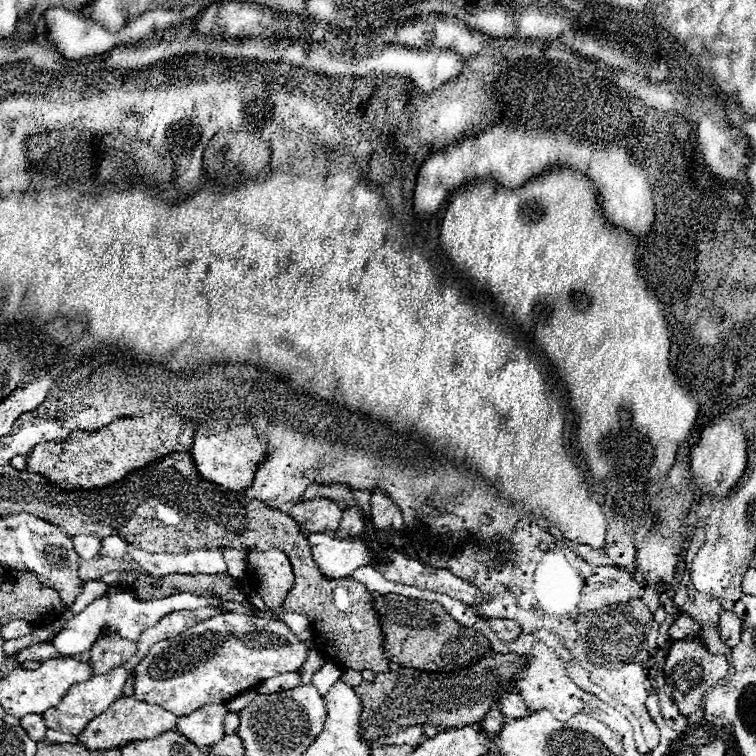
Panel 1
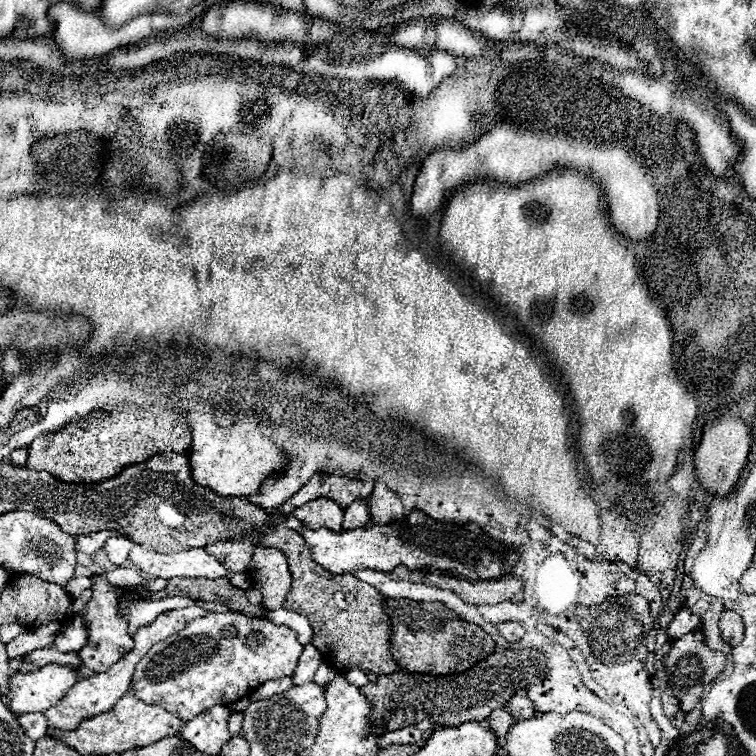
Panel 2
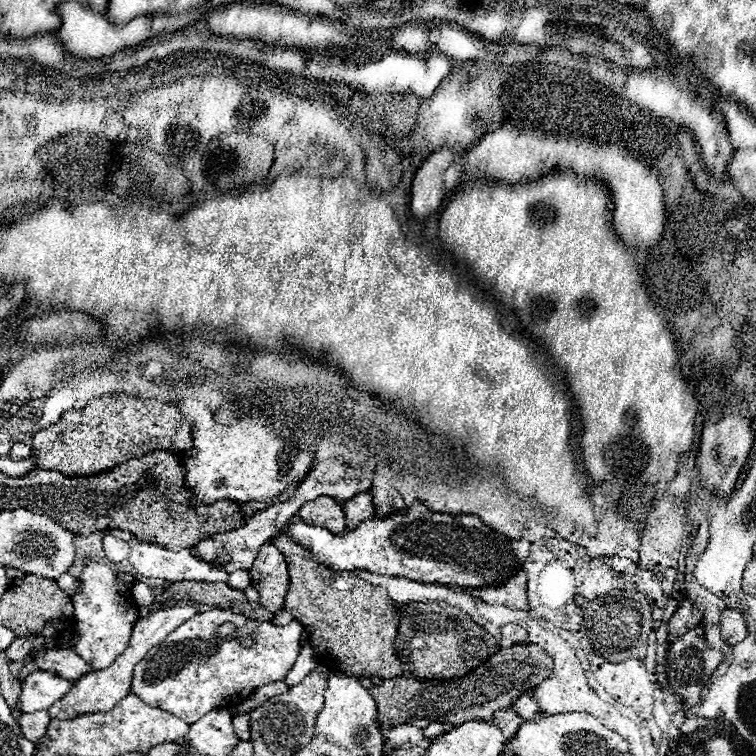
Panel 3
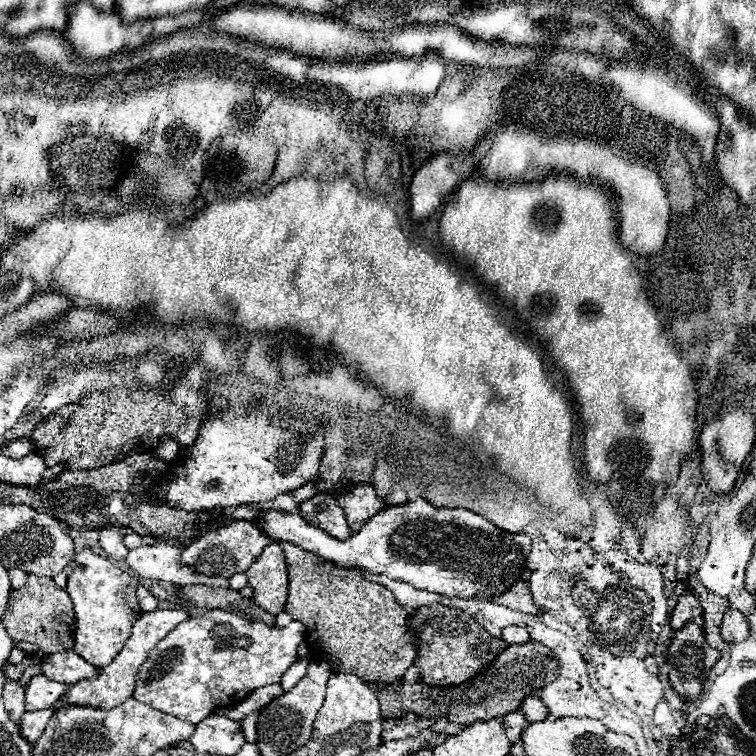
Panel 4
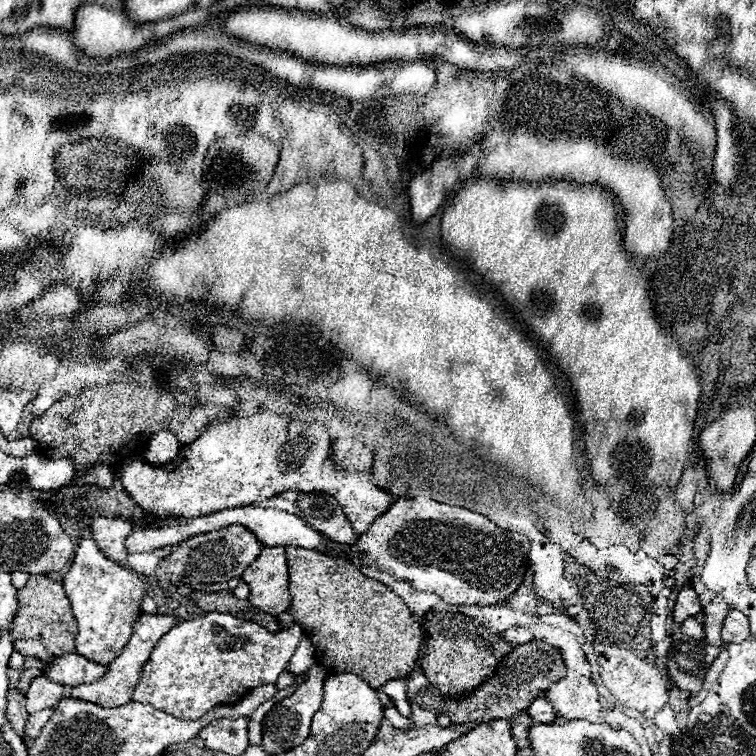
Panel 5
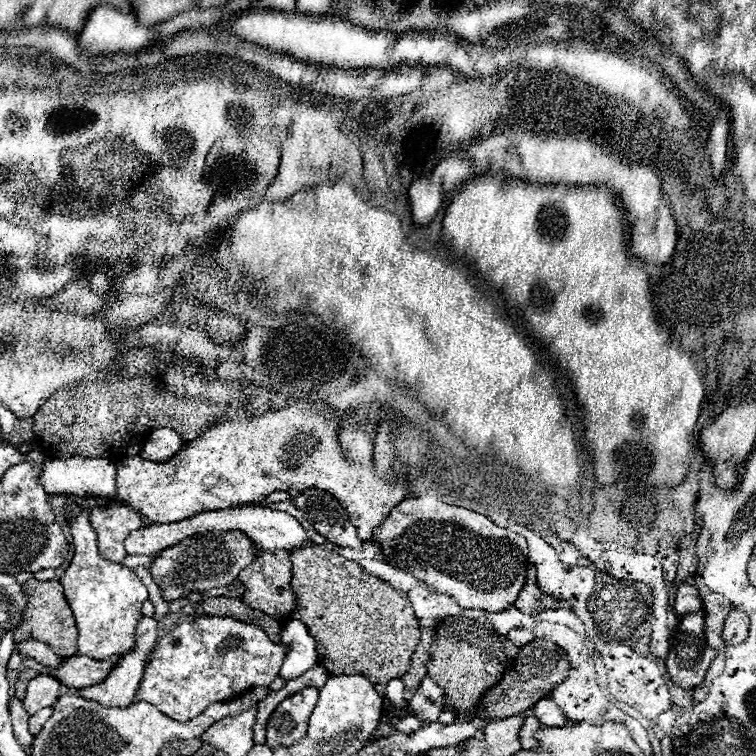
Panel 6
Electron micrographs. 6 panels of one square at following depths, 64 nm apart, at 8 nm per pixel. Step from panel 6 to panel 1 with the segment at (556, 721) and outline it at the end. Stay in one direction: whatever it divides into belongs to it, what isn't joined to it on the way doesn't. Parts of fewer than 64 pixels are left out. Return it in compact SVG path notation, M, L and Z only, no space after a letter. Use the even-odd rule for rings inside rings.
M502 694L498 708L502 708L502 716L514 718L514 716L530 716L530 708L522 700L520 694Z

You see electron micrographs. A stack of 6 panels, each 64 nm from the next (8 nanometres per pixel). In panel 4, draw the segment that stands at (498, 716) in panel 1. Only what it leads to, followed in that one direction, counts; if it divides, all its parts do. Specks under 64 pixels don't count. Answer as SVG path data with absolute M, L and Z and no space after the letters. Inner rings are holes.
M516 710L516 712L512 712L512 714L506 714L506 716L502 718L502 724L504 724L504 728L506 728L506 736L508 736L514 744L522 744L522 734L524 734L524 728L526 728L526 724L528 724L526 716L524 716L520 710Z

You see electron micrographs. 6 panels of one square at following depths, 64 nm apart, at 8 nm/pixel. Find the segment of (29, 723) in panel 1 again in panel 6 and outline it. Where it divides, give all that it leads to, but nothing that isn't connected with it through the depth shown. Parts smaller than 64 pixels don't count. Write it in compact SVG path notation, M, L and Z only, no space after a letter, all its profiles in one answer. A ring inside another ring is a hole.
M42 708L40 712L36 712L34 716L30 716L30 732L32 736L38 736L38 732L42 730L44 722L52 716L52 708Z

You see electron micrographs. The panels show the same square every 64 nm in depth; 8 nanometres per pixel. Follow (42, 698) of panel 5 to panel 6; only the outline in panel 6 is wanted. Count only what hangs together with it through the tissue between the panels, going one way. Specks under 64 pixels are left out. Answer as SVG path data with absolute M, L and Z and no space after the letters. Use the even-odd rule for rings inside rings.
M40 674L36 678L32 678L26 686L26 696L24 696L24 710L28 712L28 716L34 716L38 710L52 706L60 692L64 692L66 688L52 676Z

